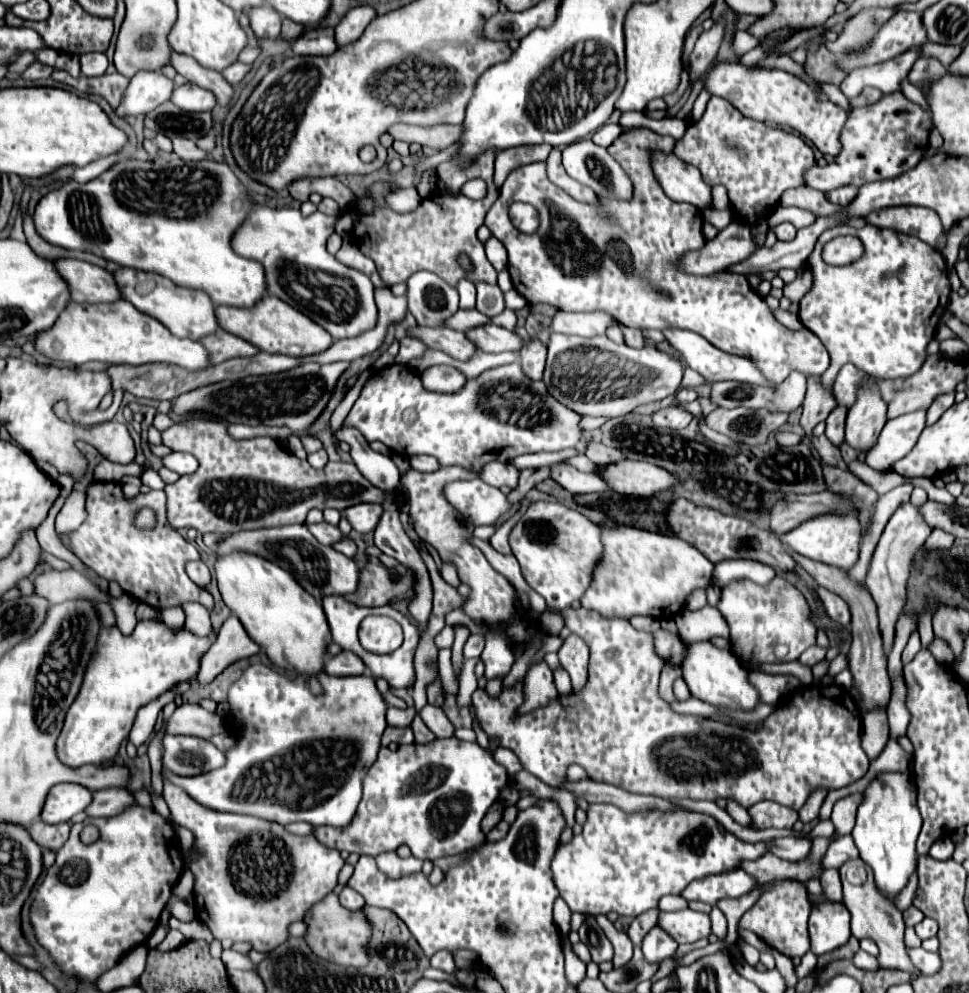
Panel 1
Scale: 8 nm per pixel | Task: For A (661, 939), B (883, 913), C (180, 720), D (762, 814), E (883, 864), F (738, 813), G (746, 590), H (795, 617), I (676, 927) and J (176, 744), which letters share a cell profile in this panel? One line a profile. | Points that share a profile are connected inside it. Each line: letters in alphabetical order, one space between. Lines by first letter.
A
B
C
D
E
F
G H
I
J

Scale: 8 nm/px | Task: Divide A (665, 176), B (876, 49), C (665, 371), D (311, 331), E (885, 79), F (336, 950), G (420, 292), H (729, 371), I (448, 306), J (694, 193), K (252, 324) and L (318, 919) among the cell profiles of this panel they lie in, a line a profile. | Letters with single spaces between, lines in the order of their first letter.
A J
B
C
D K
E
F L
G I
H

